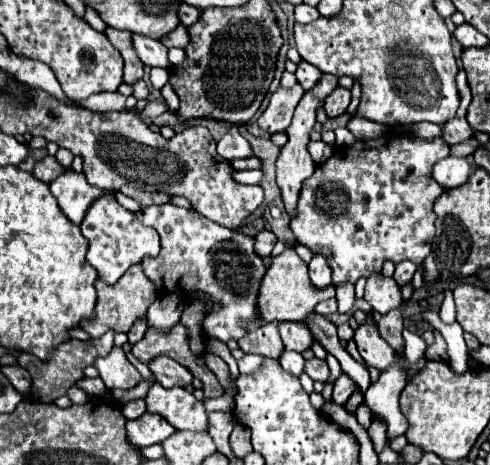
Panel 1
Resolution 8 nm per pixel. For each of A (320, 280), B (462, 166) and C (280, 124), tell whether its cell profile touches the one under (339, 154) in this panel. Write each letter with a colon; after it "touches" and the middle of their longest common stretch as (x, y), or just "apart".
A: touches (327, 265)
B: touches (432, 172)
C: apart

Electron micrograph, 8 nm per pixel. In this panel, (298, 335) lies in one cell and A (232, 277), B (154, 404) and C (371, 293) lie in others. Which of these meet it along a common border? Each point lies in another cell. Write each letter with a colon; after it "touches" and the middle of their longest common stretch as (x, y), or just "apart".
A: apart
B: apart
C: apart

